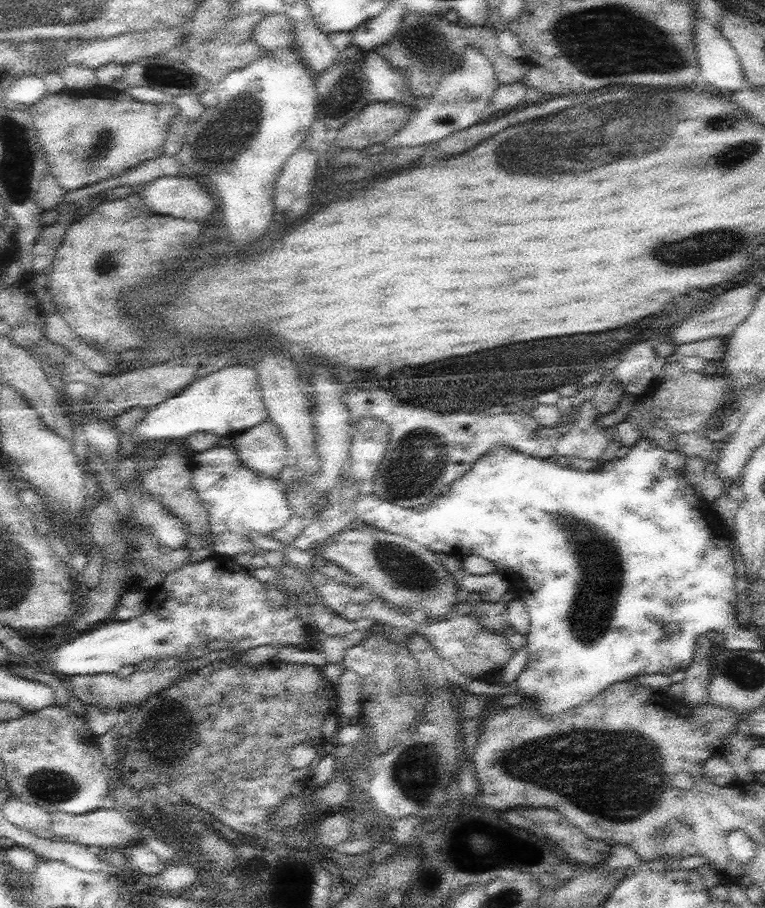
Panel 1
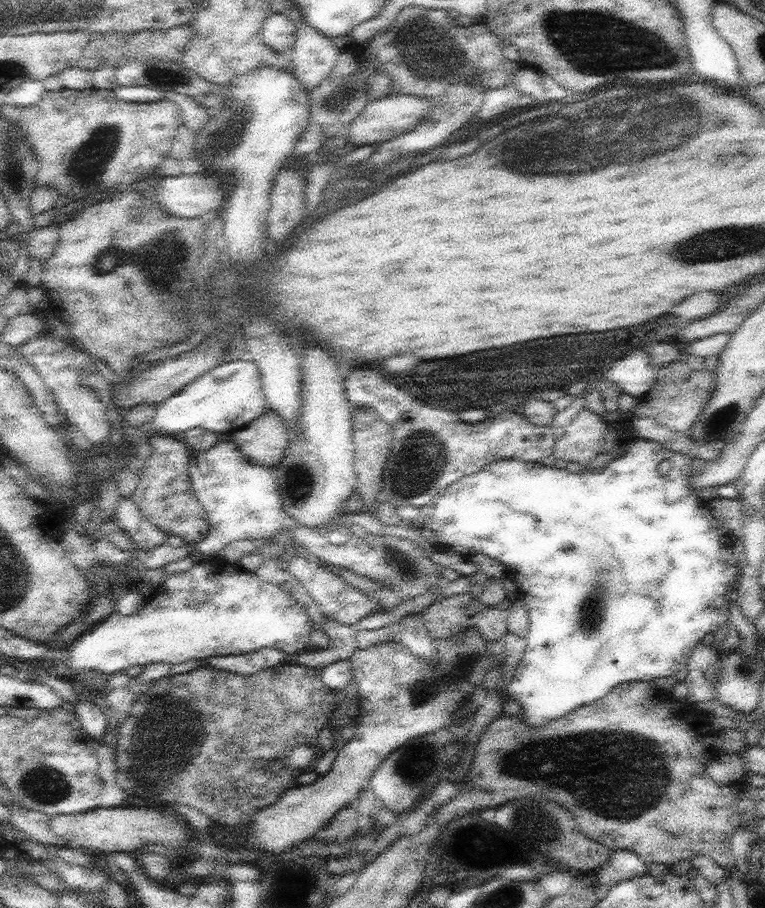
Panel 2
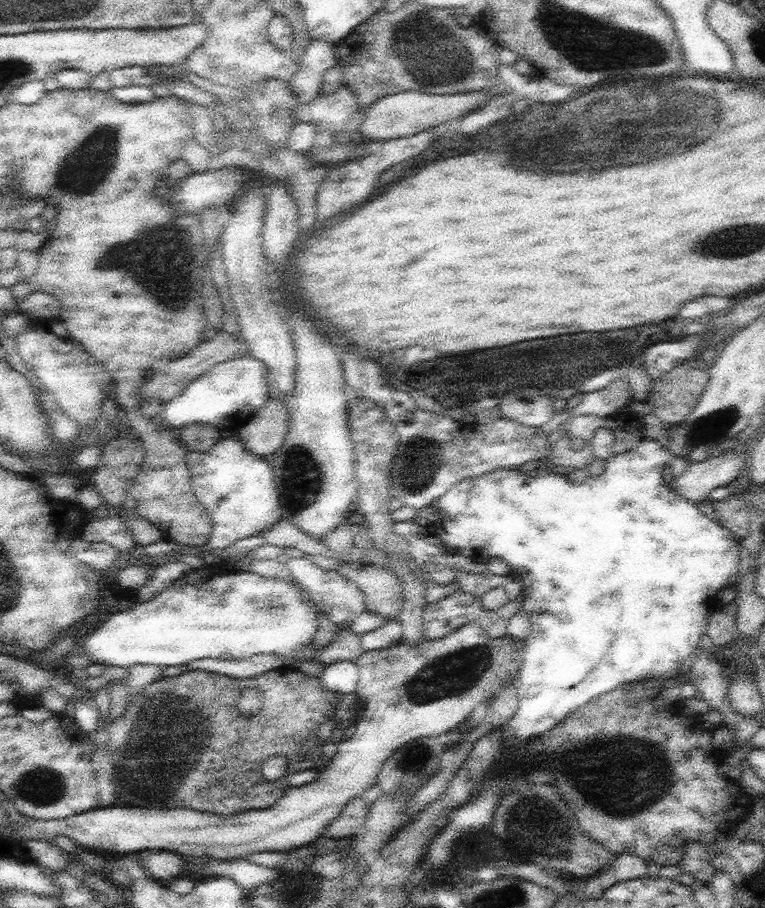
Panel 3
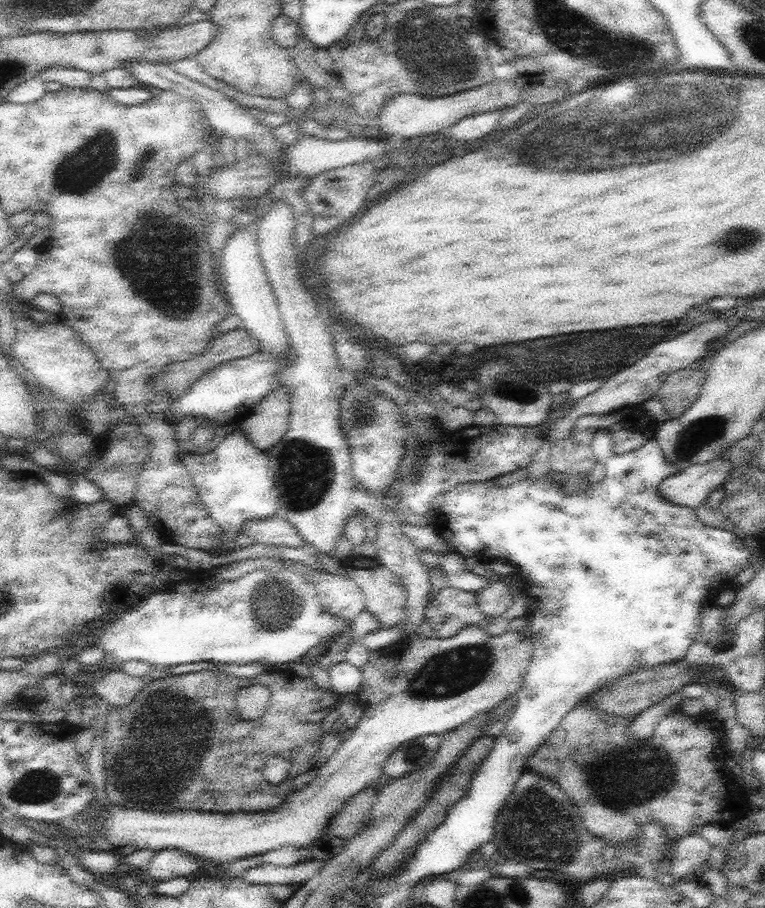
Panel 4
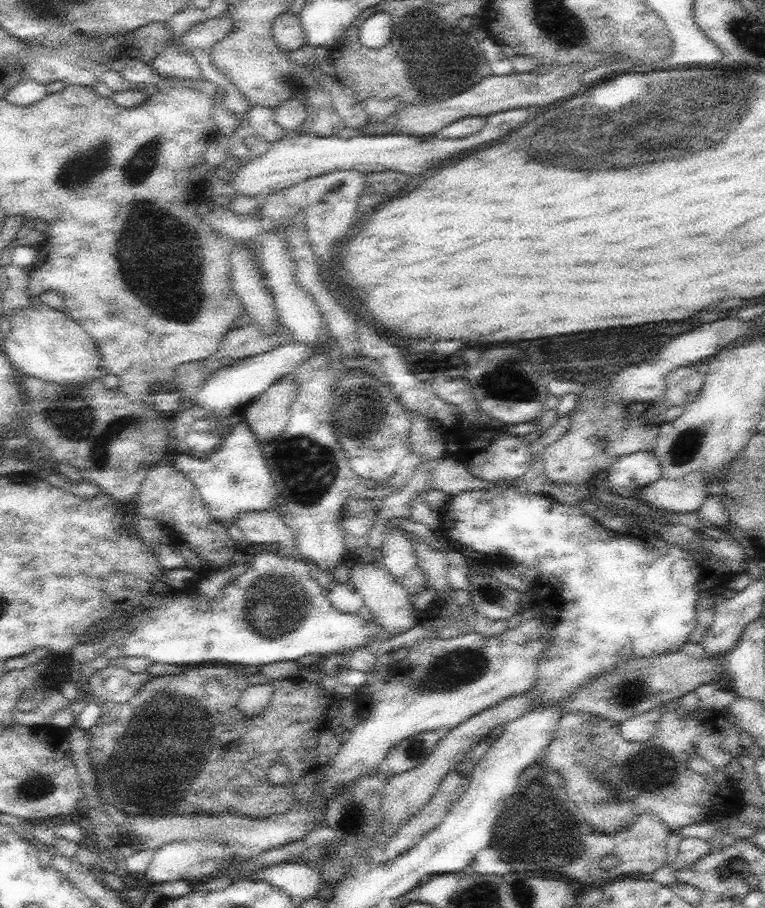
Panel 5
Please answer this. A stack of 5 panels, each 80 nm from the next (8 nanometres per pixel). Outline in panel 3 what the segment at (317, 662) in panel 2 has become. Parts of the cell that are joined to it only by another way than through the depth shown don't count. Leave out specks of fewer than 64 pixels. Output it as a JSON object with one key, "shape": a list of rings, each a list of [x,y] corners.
{"shape":[[[340,628],[332,642],[318,651],[315,660],[321,660],[327,667],[331,662],[356,661],[364,651],[361,635],[354,634],[351,628]]]}

